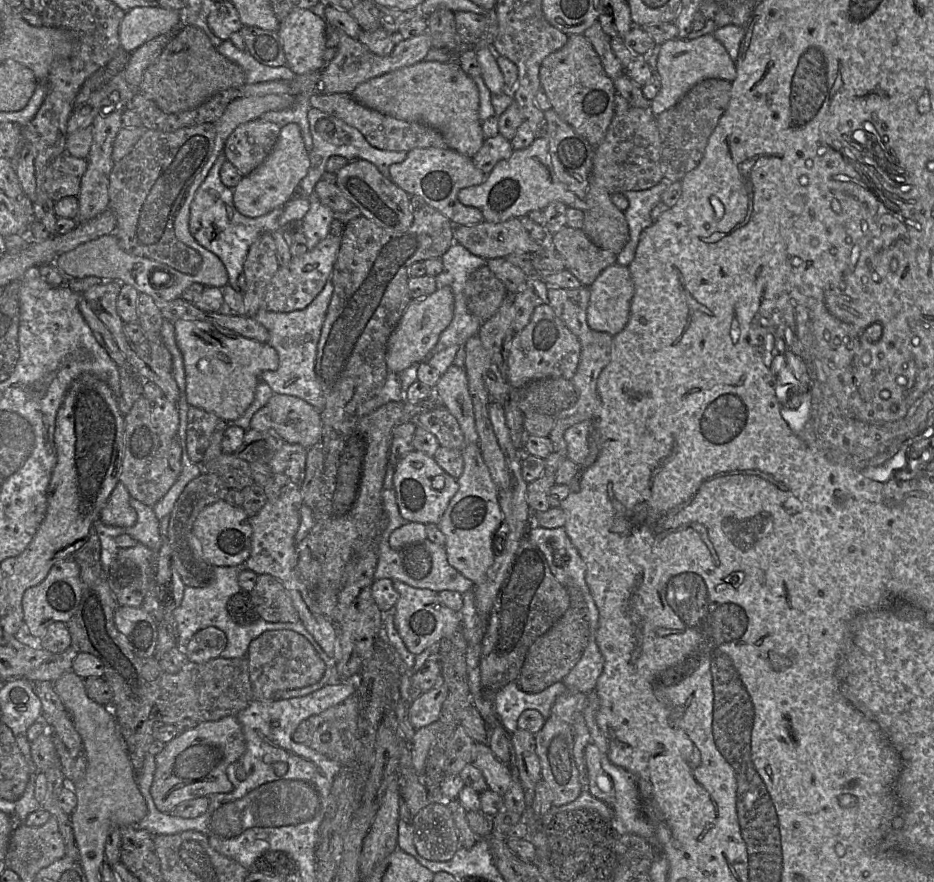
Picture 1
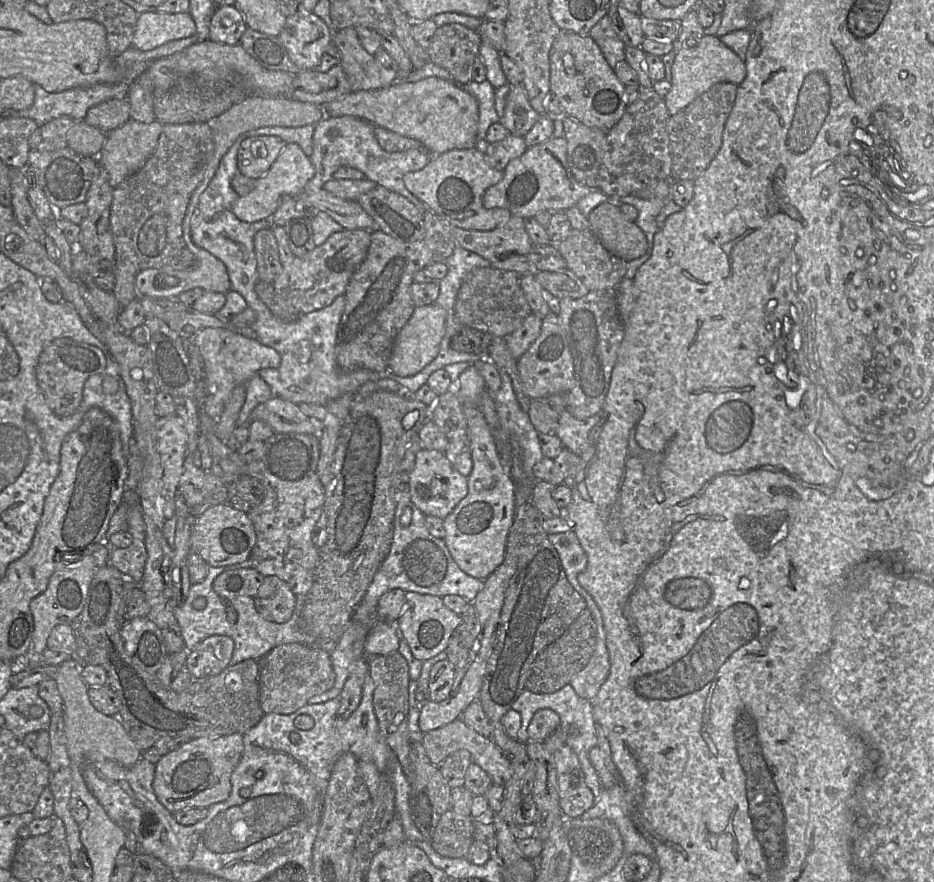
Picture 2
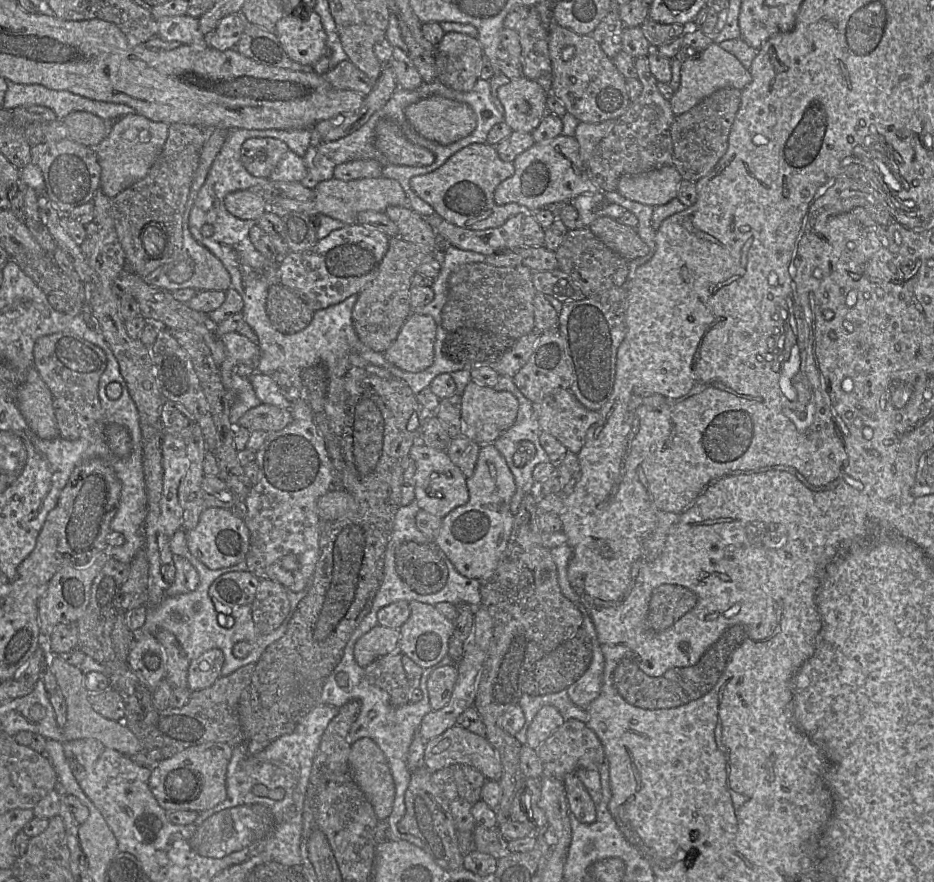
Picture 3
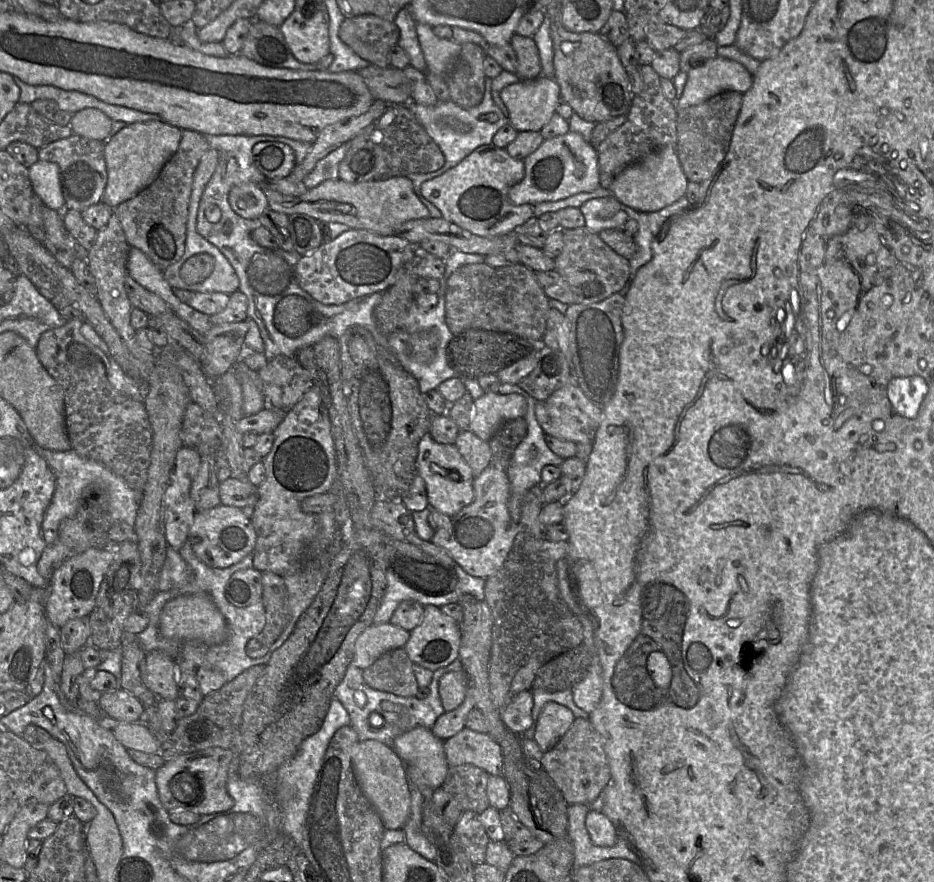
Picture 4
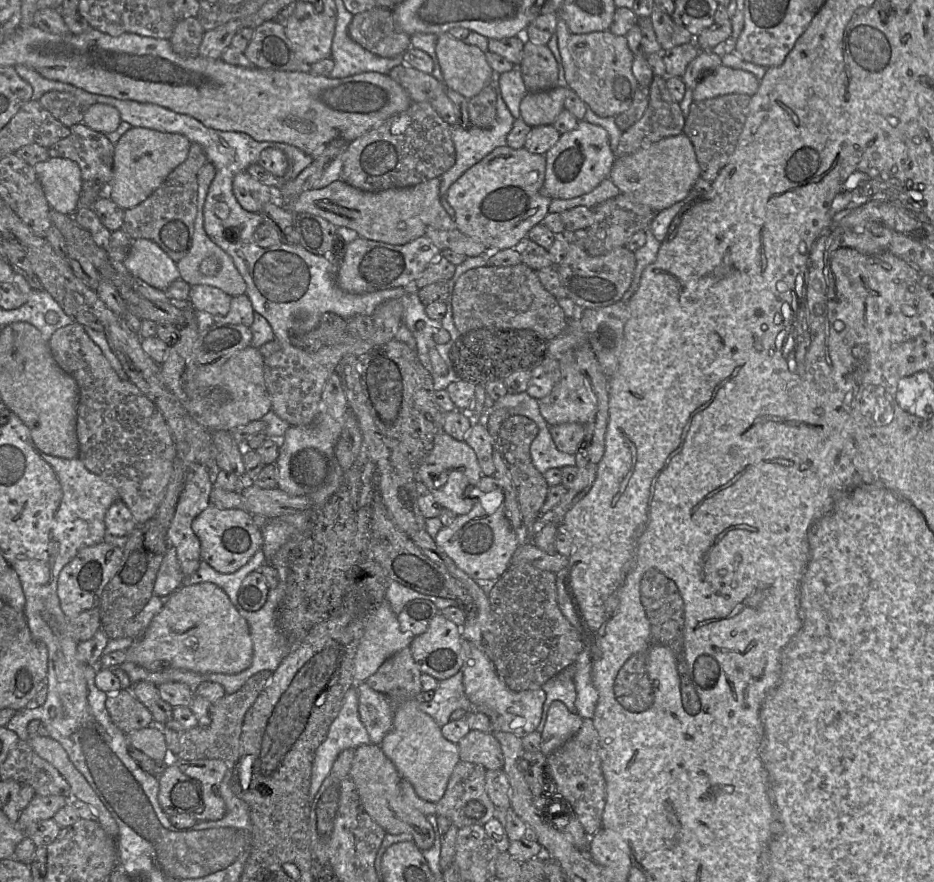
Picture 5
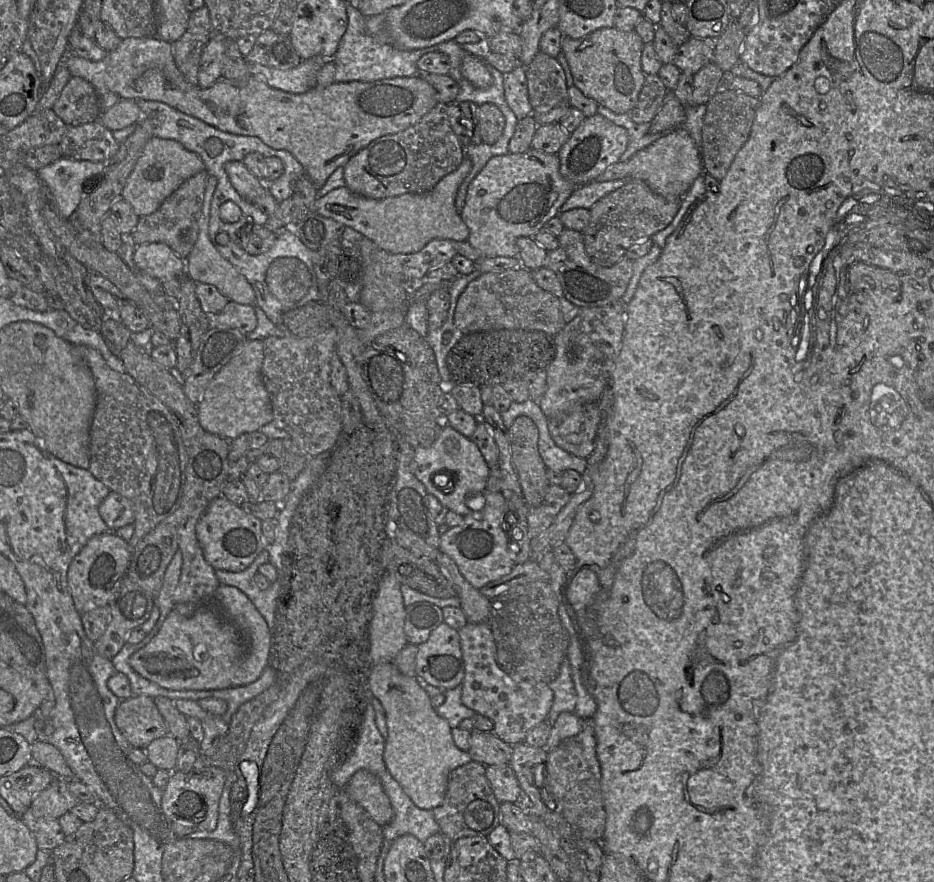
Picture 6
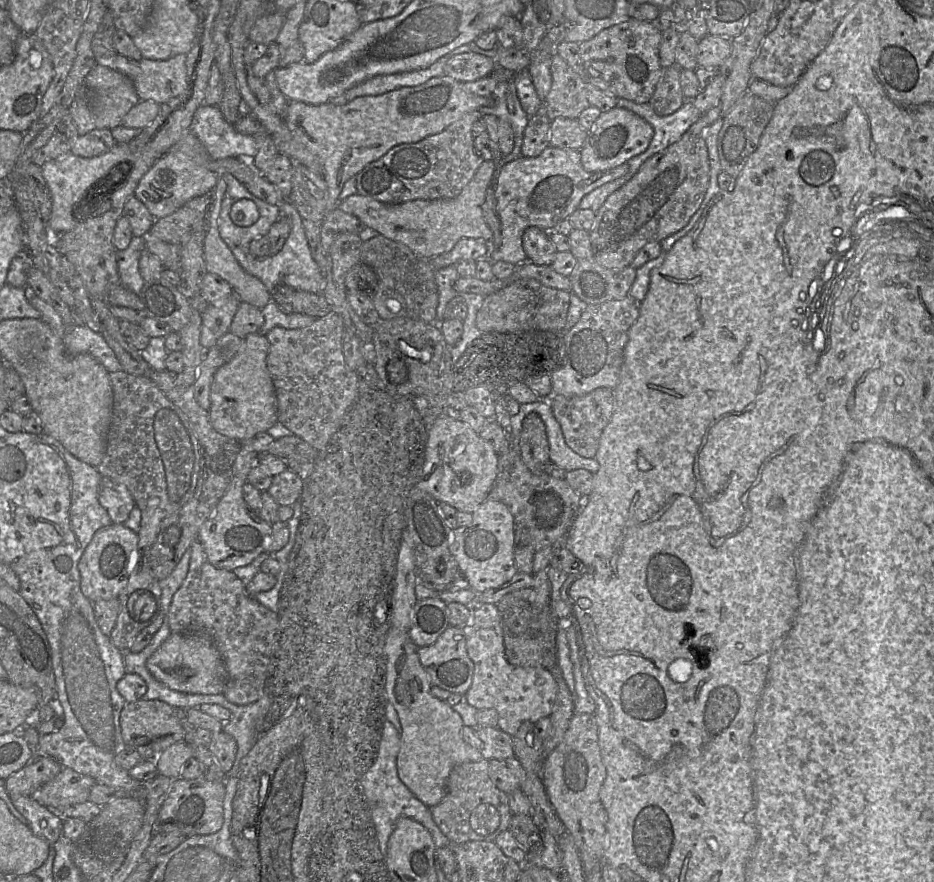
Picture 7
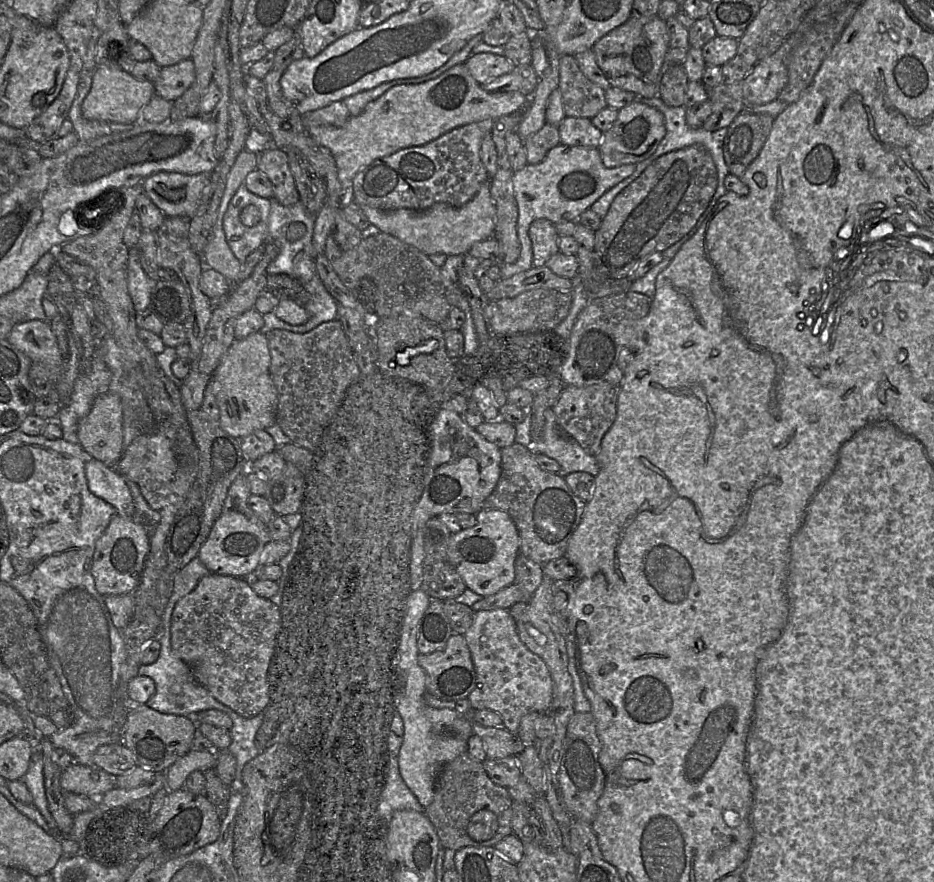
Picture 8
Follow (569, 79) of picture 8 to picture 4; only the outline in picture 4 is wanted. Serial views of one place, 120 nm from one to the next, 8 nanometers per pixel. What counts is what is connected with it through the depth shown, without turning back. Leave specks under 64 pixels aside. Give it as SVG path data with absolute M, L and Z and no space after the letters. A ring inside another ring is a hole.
M514 34L509 42L514 49L518 66L517 74L522 80L536 79L542 74L539 50L533 38Z

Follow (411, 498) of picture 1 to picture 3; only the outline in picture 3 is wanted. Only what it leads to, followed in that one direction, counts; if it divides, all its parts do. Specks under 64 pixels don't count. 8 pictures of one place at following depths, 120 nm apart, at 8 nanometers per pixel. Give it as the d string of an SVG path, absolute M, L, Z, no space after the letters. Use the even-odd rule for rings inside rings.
M422 436L414 440L410 456L416 463L415 496L422 510L444 518L453 509L466 504L469 500L467 478L451 461L445 450L425 445ZM419 445L419 446L417 446Z

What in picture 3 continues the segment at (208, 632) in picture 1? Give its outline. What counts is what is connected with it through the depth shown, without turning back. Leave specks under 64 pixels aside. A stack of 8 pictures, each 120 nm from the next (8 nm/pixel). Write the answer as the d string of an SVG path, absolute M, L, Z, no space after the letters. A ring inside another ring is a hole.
M211 649L190 661L188 670L188 689L191 692L205 689L221 677L224 664L221 650Z

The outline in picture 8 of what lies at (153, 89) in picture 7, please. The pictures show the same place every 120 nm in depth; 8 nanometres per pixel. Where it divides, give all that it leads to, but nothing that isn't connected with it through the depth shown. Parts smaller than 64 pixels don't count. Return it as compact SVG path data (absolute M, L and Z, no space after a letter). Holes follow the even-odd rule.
M191 59L162 67L159 79L154 83L155 96L173 102L181 97L195 80L195 66Z

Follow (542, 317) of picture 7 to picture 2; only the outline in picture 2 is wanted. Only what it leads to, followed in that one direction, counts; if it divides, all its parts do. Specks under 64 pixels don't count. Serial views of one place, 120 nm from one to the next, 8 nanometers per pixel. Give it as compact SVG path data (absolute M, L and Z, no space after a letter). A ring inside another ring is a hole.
M492 265L477 267L469 272L460 286L454 306L459 323L499 337L517 330L532 312L521 288L521 276L519 272Z

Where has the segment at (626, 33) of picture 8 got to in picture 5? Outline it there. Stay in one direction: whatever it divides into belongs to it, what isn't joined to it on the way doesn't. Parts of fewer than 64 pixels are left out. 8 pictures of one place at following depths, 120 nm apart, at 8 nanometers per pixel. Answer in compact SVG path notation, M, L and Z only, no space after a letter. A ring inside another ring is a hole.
M561 11L557 13L557 18L556 35L568 87L600 117L615 118L627 111L639 85L632 71L634 55L626 36L615 35L609 30L573 34Z

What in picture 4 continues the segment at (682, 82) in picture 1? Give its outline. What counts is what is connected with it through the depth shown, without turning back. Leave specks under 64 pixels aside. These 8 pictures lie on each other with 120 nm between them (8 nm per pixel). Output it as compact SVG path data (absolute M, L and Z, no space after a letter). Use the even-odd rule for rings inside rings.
M717 55L701 62L700 67L694 67L687 72L686 83L681 97L676 101L678 110L697 105L724 91L745 93L753 83L753 77L740 63Z

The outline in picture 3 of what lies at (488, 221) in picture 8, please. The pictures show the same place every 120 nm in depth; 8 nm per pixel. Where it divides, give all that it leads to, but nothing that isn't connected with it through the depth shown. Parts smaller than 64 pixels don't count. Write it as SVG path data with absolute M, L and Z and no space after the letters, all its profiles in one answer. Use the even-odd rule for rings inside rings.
M335 177L319 182L314 188L313 199L296 200L283 195L271 196L261 186L253 186L249 190L262 197L267 204L267 210L279 216L289 212L298 212L306 215L325 215L344 222L346 225L357 224L357 215L362 211L385 212L390 206L411 208L410 201L399 182L385 177L363 178L343 181Z

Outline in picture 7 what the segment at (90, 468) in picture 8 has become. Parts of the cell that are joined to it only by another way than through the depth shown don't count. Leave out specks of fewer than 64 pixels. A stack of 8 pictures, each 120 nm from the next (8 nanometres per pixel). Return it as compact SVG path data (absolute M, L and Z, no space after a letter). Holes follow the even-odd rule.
M103 476L99 503L107 510L113 524L125 523L135 507L135 501L125 485L115 484Z

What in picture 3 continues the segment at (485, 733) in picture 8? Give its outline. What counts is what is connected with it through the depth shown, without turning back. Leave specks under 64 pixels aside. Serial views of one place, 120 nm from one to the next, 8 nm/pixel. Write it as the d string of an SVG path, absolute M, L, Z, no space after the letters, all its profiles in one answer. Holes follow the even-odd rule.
M458 724L425 743L423 761L424 766L431 772L453 765L468 765L480 771L487 780L500 781L502 776L502 765L499 756L488 739Z

